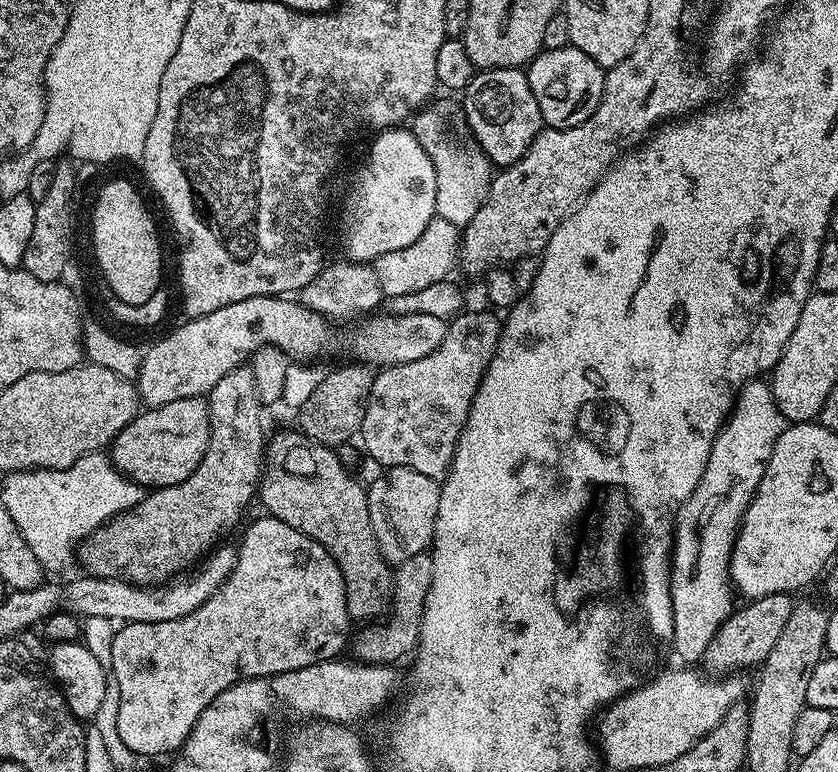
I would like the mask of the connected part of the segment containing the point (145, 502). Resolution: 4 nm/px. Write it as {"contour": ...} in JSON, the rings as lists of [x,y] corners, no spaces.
{"contour":[[[241,366],[226,374],[226,378],[206,393],[206,399],[212,433],[206,454],[194,474],[180,484],[149,491],[130,511],[92,533],[83,545],[83,571],[87,575],[102,580],[119,578],[141,586],[163,585],[203,561],[219,541],[216,539],[243,512],[248,499],[251,496],[253,499],[258,476],[252,473],[251,464],[265,459],[266,435],[262,429],[252,428],[247,440],[240,425],[262,411],[256,399],[251,367]]]}

